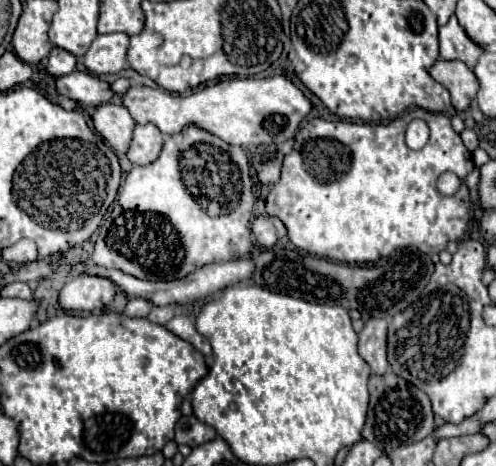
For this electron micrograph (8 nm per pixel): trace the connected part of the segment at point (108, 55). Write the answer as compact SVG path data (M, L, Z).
M125 33L97 35L89 51L85 53L83 63L95 75L119 73L127 63L127 47L129 37Z

